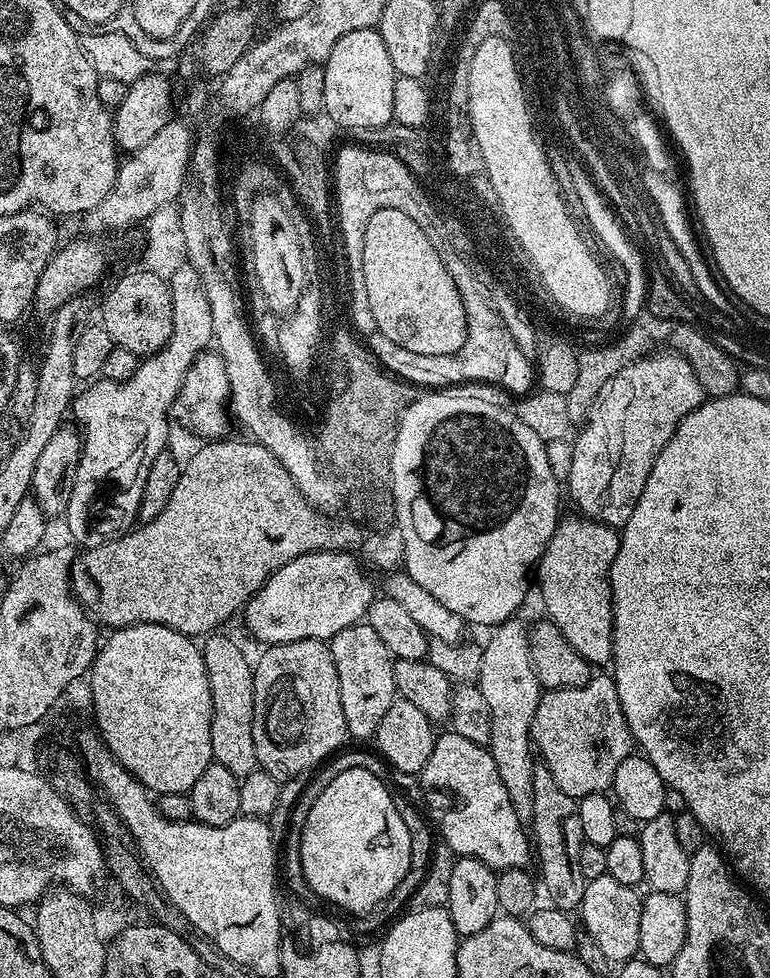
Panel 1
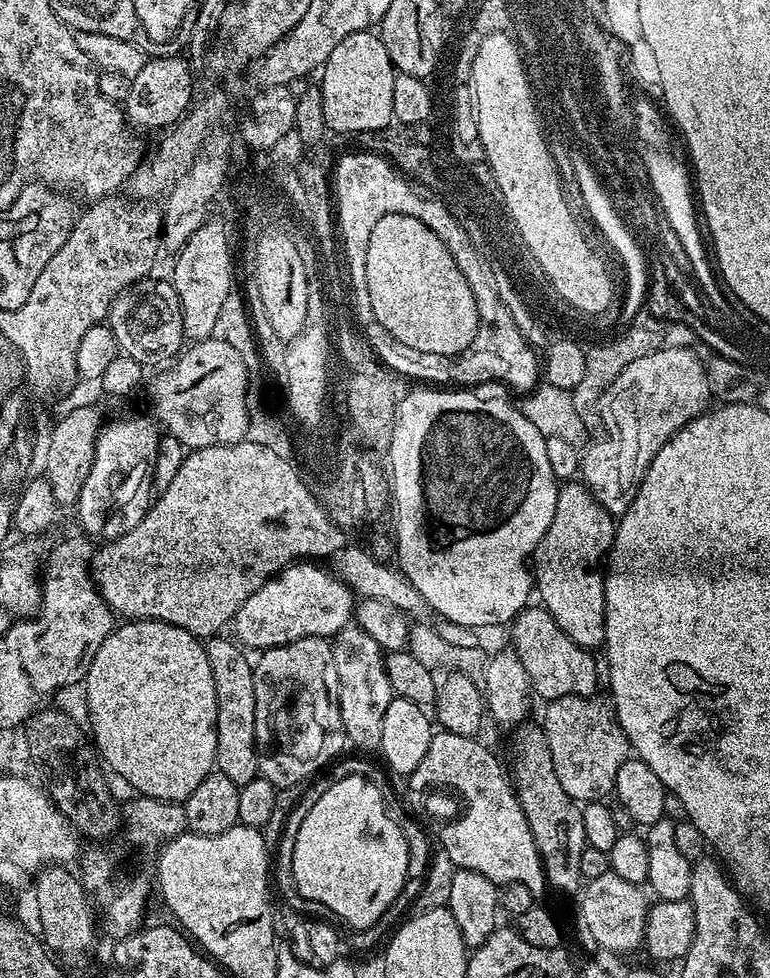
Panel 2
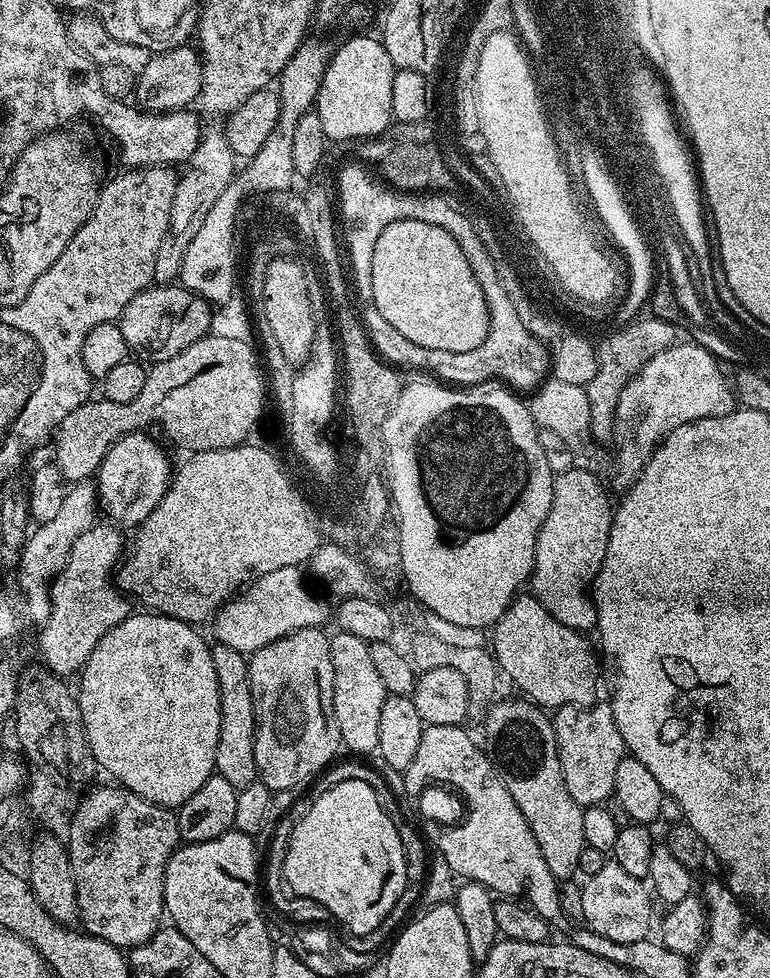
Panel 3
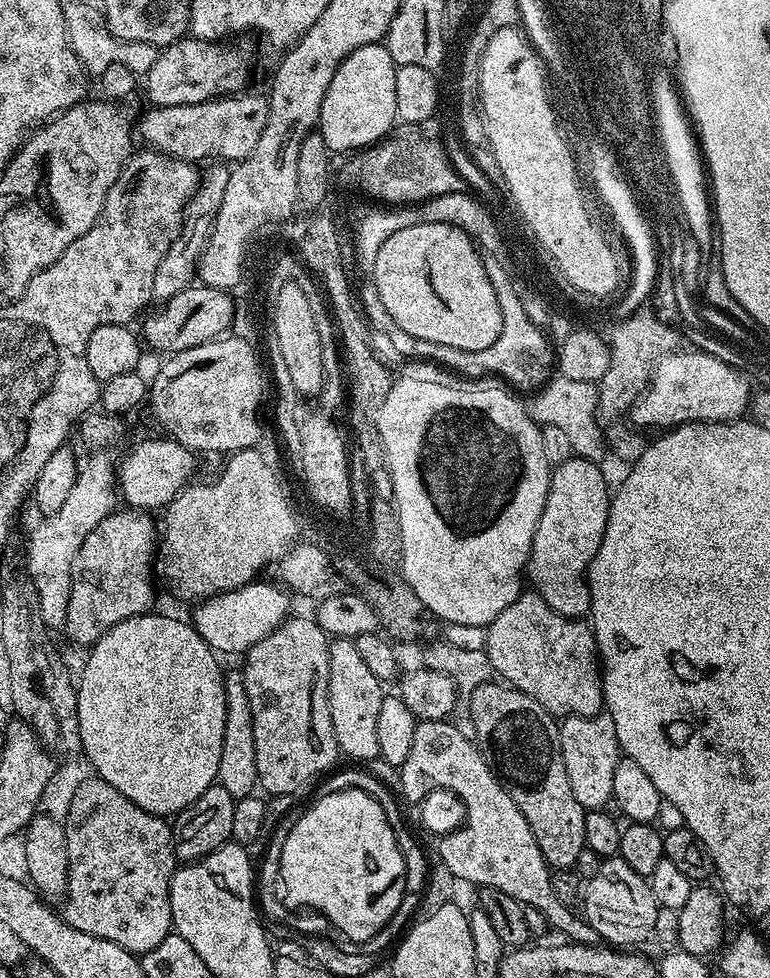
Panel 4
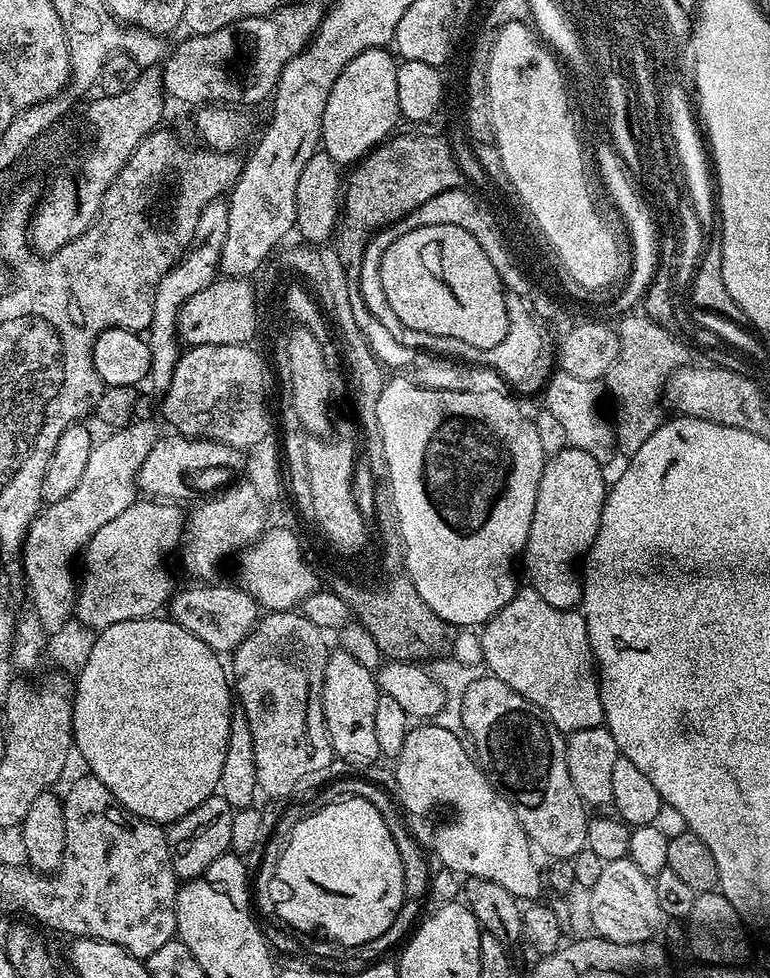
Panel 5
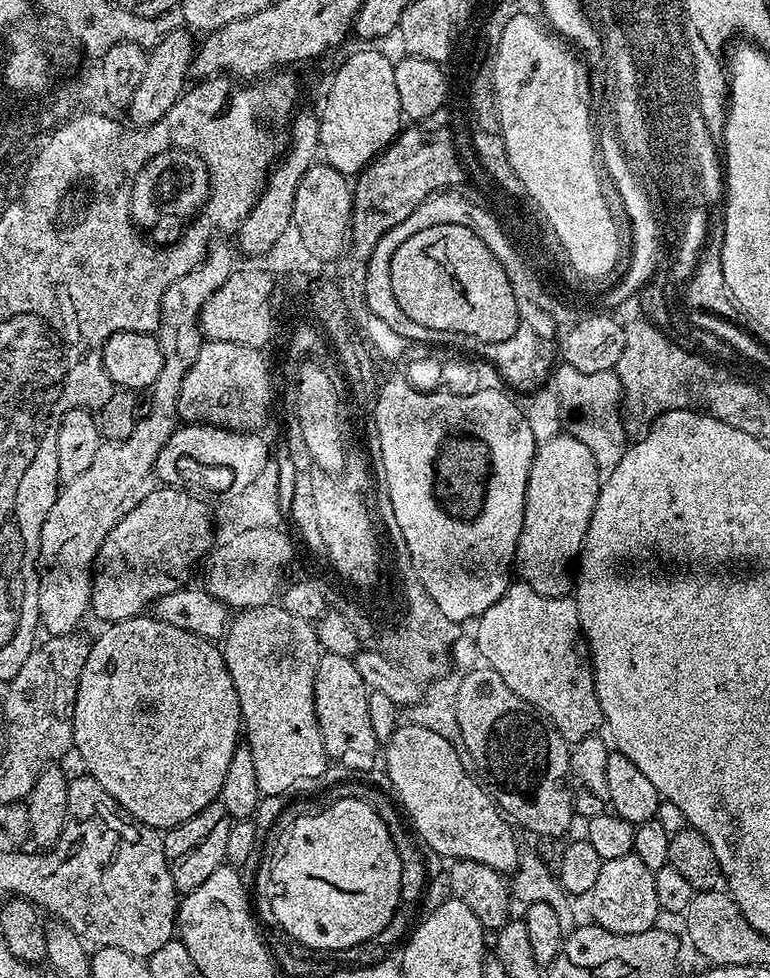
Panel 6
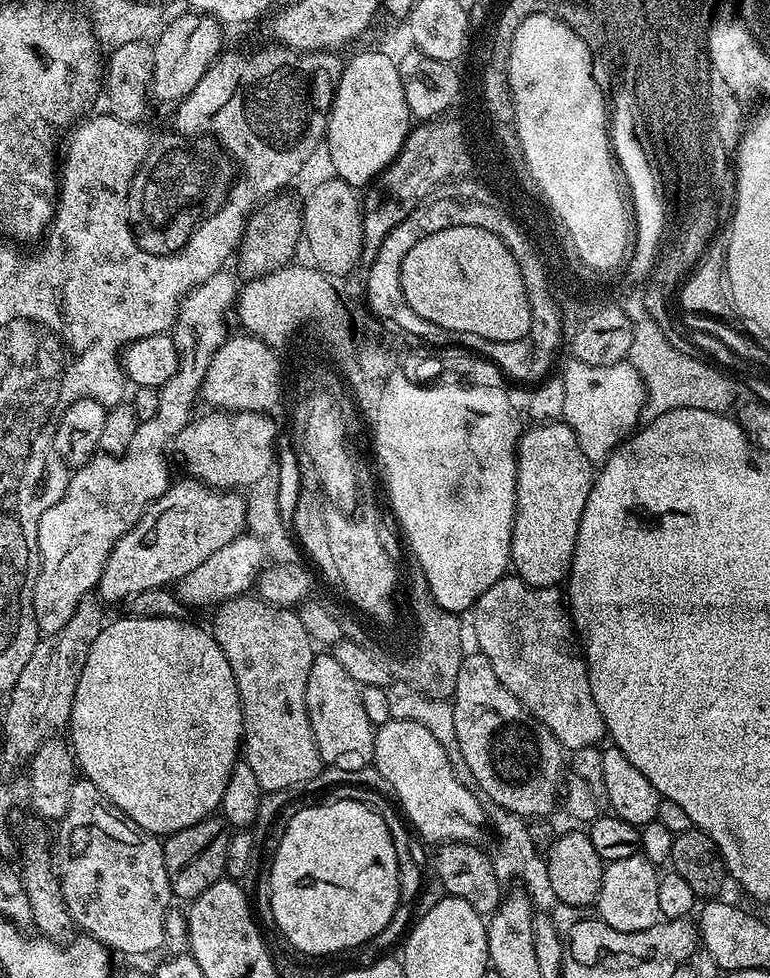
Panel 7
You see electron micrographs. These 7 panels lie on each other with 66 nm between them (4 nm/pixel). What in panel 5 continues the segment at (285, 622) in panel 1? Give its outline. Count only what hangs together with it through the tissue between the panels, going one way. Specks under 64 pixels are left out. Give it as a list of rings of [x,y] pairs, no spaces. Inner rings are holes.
[[[200,582],[196,588],[184,588],[173,591],[170,601],[170,619],[182,630],[190,630],[194,638],[202,638],[218,654],[231,654],[250,634],[258,619],[256,600],[239,586],[231,583]],[[232,587],[232,588],[231,588]],[[225,652],[225,653],[224,653]]]

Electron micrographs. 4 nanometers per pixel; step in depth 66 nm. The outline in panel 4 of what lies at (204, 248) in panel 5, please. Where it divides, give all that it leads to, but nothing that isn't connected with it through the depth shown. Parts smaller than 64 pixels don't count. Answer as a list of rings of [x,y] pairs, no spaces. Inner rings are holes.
[[[220,162],[213,164],[216,165],[209,172],[203,173],[196,193],[188,200],[188,207],[184,210],[184,228],[173,240],[170,250],[166,250],[162,262],[158,262],[158,271],[154,273],[154,290],[152,291],[157,301],[169,300],[174,294],[193,287],[197,279],[200,256],[204,253],[204,244],[212,232],[218,206],[222,206],[222,194],[226,194],[226,182],[228,181],[229,169]]]

